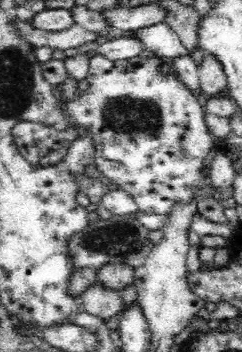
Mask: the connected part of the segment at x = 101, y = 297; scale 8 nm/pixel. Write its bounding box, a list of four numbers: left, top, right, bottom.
[81,284,122,321]

